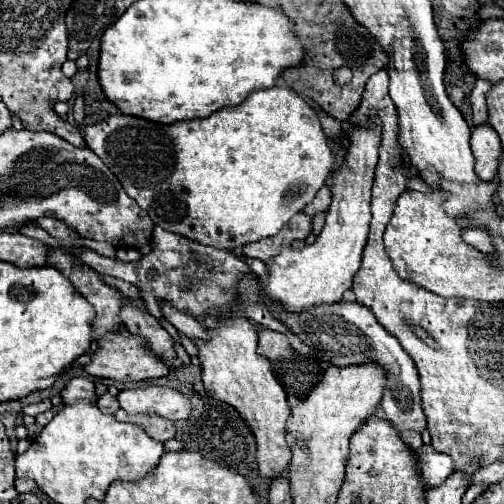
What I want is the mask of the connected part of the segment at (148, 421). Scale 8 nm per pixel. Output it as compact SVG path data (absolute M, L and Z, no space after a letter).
M118 409L118 413L114 415L116 421L124 421L124 423L132 423L138 425L142 429L146 429L146 433L150 433L150 437L154 437L156 441L168 441L174 437L176 427L172 421L164 419L164 417L154 417L154 415L130 415L124 409Z

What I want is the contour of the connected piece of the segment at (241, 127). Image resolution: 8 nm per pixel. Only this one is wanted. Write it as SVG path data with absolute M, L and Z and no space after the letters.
M282 85L254 91L238 107L224 107L206 119L172 125L158 125L118 113L84 125L84 141L156 225L202 245L226 251L274 237L314 199L332 173L334 163L316 111L292 89Z

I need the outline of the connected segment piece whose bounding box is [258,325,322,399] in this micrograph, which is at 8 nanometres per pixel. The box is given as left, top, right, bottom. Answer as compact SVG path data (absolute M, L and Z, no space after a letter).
M258 325L258 353L272 363L272 371L288 395L304 399L320 383L320 365L292 349L284 333Z

